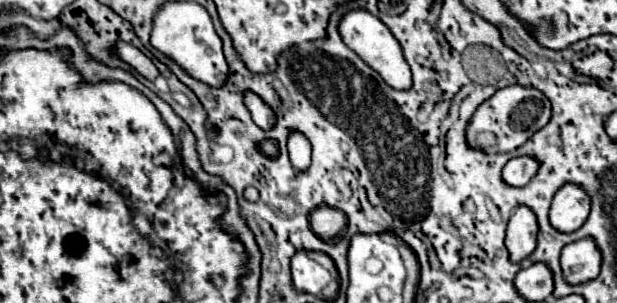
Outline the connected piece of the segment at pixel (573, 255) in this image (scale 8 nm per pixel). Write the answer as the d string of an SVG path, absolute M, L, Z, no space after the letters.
M581 239L563 247L559 263L569 285L587 283L599 275L601 251L597 251L593 239Z

